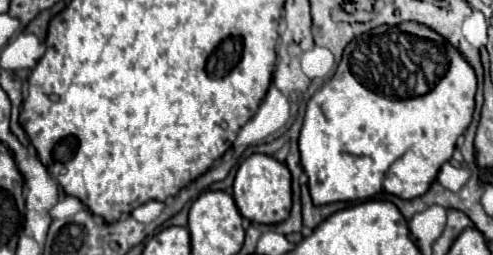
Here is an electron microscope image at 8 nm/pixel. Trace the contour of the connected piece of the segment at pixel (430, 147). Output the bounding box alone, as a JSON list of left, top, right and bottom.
[299,21,477,205]

